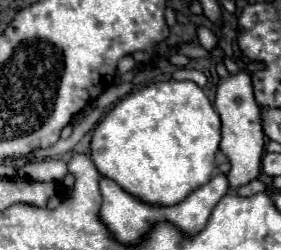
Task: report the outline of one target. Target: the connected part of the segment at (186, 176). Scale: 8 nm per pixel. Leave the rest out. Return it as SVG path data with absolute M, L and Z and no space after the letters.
M192 81L154 82L120 99L112 111L98 123L92 135L90 153L96 169L108 179L116 179L120 187L148 199L148 203L180 203L188 191L208 183L214 171L214 159L220 145L220 117L210 99Z

